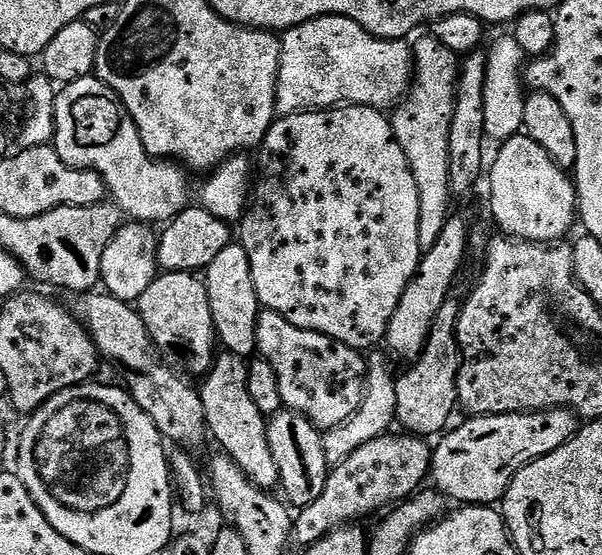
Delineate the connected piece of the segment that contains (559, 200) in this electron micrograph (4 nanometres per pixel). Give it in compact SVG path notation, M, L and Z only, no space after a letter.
M519 133L503 142L497 149L498 156L494 164L489 164L488 179L490 175L490 211L498 222L498 227L503 236L511 239L527 239L529 243L557 243L565 240L570 226L576 223L576 208L578 195L574 191L573 178L567 172L561 171L554 164L552 157L536 145L525 133Z

